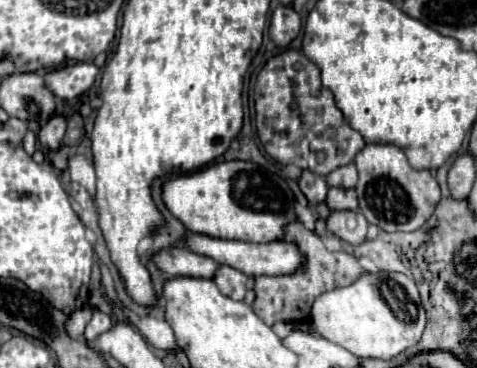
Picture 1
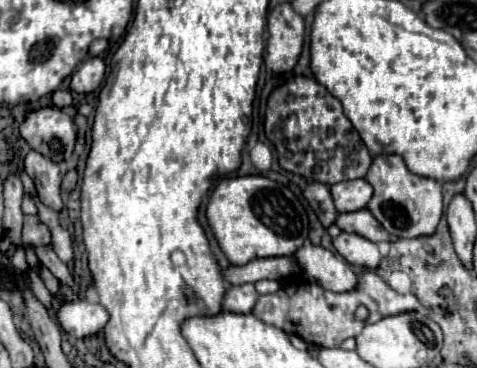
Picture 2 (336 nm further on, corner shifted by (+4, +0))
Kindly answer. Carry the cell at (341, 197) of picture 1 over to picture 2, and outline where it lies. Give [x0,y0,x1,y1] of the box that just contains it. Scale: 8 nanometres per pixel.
[335,209,391,243]

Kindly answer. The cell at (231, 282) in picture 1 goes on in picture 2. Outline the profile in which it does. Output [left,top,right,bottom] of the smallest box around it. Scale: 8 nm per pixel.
[223,283,259,313]

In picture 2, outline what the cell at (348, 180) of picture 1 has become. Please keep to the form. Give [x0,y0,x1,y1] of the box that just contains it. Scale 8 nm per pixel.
[331,179,373,213]

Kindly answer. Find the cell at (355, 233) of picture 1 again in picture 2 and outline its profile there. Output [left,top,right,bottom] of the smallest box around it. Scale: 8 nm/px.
[333,233,383,269]

